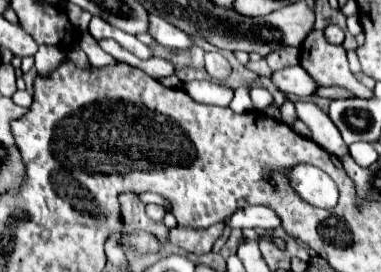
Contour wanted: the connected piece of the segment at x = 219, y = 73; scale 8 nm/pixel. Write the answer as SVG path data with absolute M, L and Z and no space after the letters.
M218 51L206 53L204 61L206 61L206 71L210 73L212 79L224 81L230 75L230 63L228 63L228 59L222 53L218 53Z

